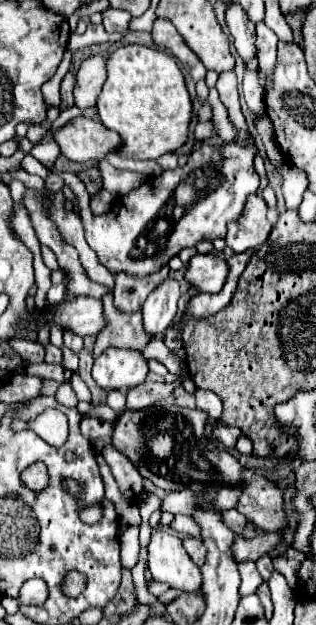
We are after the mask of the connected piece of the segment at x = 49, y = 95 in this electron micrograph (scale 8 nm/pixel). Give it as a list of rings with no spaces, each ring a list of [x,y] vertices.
[[[66,50],[66,52],[64,52],[64,58],[62,58],[58,70],[56,70],[56,74],[42,86],[42,94],[44,94],[44,100],[46,100],[48,106],[50,106],[50,104],[52,104],[52,106],[58,106],[58,104],[60,104],[60,82],[62,82],[64,74],[66,74],[68,68],[70,68],[70,60],[72,60],[72,52]]]

